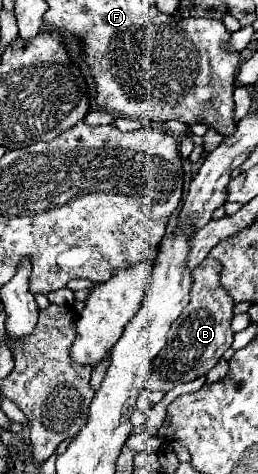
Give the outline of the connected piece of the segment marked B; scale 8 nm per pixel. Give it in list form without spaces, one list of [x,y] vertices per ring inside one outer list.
[[[206,257],[194,271],[192,271],[192,291],[190,291],[190,303],[184,307],[186,311],[176,319],[174,327],[170,329],[170,339],[166,347],[158,353],[158,357],[152,363],[148,389],[150,391],[170,391],[180,383],[194,381],[198,377],[204,377],[224,355],[224,351],[232,345],[232,329],[230,321],[234,317],[232,309],[234,303],[230,295],[222,289],[218,279],[220,263],[212,257]]]

